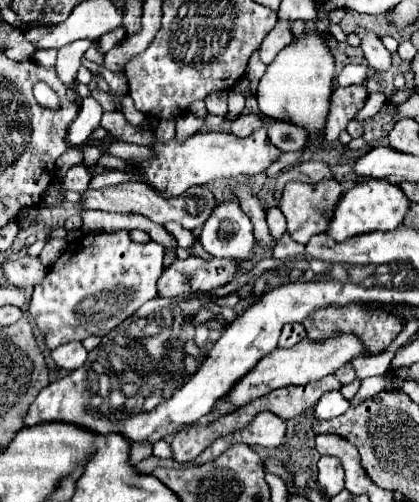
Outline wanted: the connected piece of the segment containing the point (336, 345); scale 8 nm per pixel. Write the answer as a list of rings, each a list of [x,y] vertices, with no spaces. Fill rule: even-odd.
[[[334,334],[326,340],[310,340],[304,338],[302,342],[298,342],[296,346],[284,350],[284,348],[276,348],[274,352],[266,354],[266,358],[262,358],[254,370],[250,370],[236,386],[234,390],[228,394],[228,400],[234,402],[234,406],[244,406],[246,402],[260,398],[264,394],[270,394],[276,388],[282,386],[302,386],[314,380],[320,380],[328,374],[334,374],[340,366],[344,366],[346,362],[350,362],[356,356],[364,356],[368,354],[366,346],[362,344],[362,340],[354,334]]]

